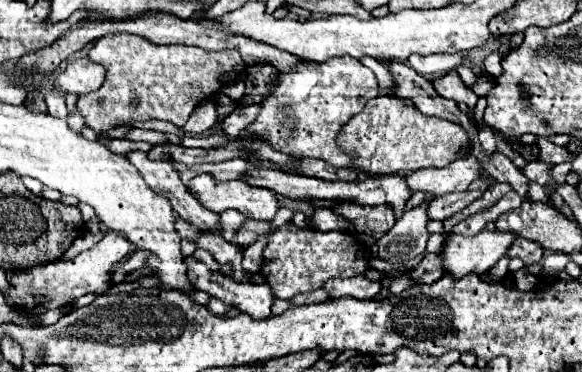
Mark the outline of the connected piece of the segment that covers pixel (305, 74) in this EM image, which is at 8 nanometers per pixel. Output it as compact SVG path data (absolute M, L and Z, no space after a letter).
M332 58L324 64L302 62L296 70L280 74L272 94L262 100L262 112L246 132L254 132L268 140L274 150L284 154L296 158L322 158L332 166L348 168L352 166L350 156L336 146L336 134L344 122L358 114L364 104L378 94L380 88L374 72L362 66L356 58Z

